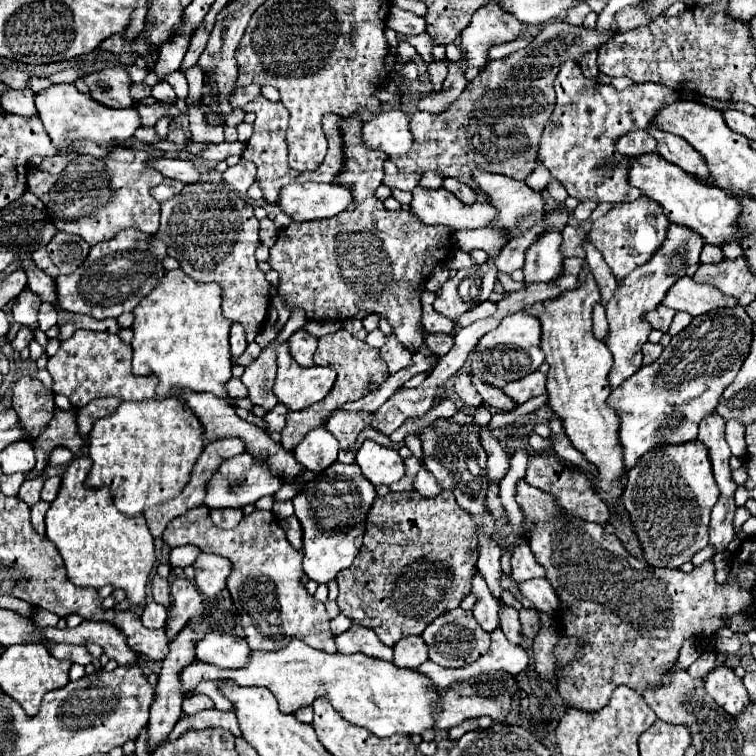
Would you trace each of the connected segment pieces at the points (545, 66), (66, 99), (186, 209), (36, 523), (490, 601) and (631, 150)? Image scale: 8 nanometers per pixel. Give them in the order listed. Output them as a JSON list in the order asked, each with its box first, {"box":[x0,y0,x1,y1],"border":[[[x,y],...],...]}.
[{"box":[391,21,613,195],"border":[[[565,21],[549,23],[535,41],[505,59],[491,61],[465,87],[465,93],[445,111],[433,115],[429,111],[415,111],[409,121],[413,133],[413,147],[399,157],[391,157],[401,173],[435,171],[441,177],[455,177],[481,195],[471,171],[483,169],[525,181],[535,169],[541,133],[555,109],[553,81],[559,67],[567,59],[579,59],[589,49],[601,47],[613,33],[597,33],[595,29],[575,27]]]},{"box":[35,83,141,147],"border":[[[69,83],[49,85],[47,89],[39,91],[35,95],[35,107],[37,107],[39,119],[43,121],[43,127],[47,129],[51,141],[57,147],[71,143],[71,139],[91,139],[97,145],[107,145],[111,141],[127,141],[133,137],[135,129],[141,127],[141,117],[133,107],[131,109],[109,109],[93,101],[85,93],[77,91],[77,87]]]},{"box":[155,183,269,341],"border":[[[191,183],[185,185],[183,191],[167,201],[161,203],[161,227],[155,233],[167,245],[167,255],[179,261],[179,267],[193,277],[195,281],[215,281],[223,287],[223,315],[229,321],[237,321],[245,327],[247,341],[255,341],[257,333],[267,323],[267,309],[269,309],[269,281],[265,273],[257,267],[255,249],[259,243],[259,221],[253,215],[253,207],[247,199],[237,197],[223,185],[217,183]]]},{"box":[31,501,49,537],"border":[[[37,501],[35,505],[31,505],[31,523],[41,537],[45,537],[45,513],[47,513],[47,509],[49,509],[49,503],[45,503],[45,501]]]},{"box":[473,573,499,633],"border":[[[475,573],[475,577],[473,577],[473,593],[477,595],[477,605],[473,609],[473,615],[483,631],[493,633],[499,625],[499,617],[497,617],[499,601],[489,593],[481,573]]]},{"box":[617,129,657,157],"border":[[[637,129],[617,139],[617,151],[627,157],[639,157],[643,153],[657,151],[657,143],[645,129]]]}]

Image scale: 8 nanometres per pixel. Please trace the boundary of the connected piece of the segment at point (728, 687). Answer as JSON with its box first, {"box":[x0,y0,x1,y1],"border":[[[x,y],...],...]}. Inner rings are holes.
{"box":[705,665,749,717],"border":[[[725,665],[715,667],[705,677],[705,691],[717,701],[717,705],[721,705],[733,717],[741,713],[745,705],[749,705],[749,697],[743,681],[733,673],[733,669]]]}

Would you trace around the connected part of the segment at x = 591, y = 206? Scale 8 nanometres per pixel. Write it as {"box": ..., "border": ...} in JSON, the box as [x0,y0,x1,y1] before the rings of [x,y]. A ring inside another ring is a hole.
{"box":[573,199,599,221],"border":[[[591,199],[581,201],[581,203],[577,205],[577,209],[573,211],[573,217],[575,217],[577,221],[587,221],[587,219],[591,217],[591,213],[595,211],[597,205],[599,205],[599,201],[591,201]]]}

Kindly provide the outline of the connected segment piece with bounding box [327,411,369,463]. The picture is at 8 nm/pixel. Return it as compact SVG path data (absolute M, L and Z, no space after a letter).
M335 411L327 423L327 431L339 441L339 461L341 463L353 463L355 461L355 453L353 453L353 443L359 435L359 431L363 431L365 425L365 417L369 417L369 413L359 411L359 413L351 413L351 411Z

